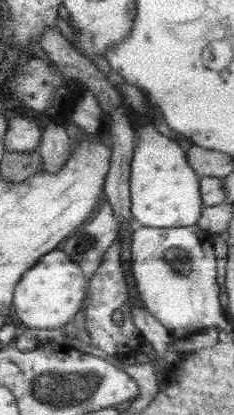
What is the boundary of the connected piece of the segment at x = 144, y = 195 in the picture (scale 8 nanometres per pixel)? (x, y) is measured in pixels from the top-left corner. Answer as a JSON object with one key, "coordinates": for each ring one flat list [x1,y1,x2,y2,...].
{"coordinates":[[153,123,137,128,129,184,131,214,142,226,169,228,197,224,203,207,200,176,191,168,179,143,157,131]]}

